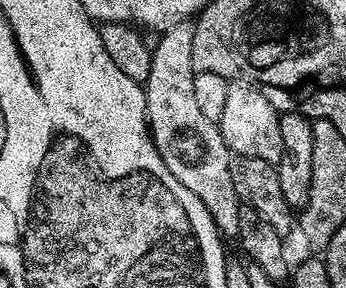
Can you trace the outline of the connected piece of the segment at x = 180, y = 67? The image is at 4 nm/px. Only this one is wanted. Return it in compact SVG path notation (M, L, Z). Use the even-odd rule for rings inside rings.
M190 21L182 22L172 30L162 31L159 43L151 51L149 80L145 84L145 108L147 129L151 143L161 156L165 168L181 180L209 212L220 235L227 240L238 239L239 212L241 203L233 188L231 159L225 140L218 125L210 122L201 112L193 97L193 80L197 71L193 68L193 26Z

